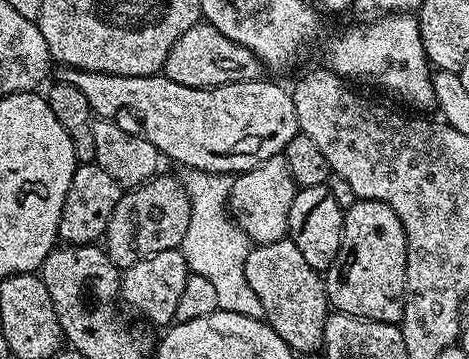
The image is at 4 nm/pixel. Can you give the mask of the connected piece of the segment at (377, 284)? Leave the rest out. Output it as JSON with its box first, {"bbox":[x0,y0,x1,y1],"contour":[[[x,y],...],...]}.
{"bbox":[324,200,407,325],"contour":[[[357,200],[345,210],[339,255],[324,274],[325,294],[338,313],[397,325],[405,310],[407,239],[399,215],[387,203]]]}

